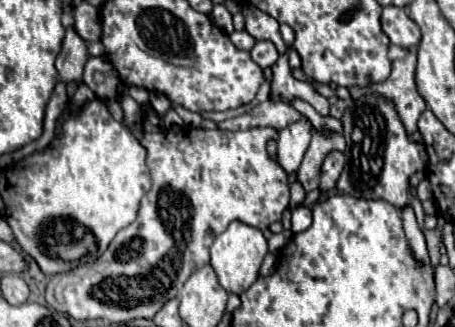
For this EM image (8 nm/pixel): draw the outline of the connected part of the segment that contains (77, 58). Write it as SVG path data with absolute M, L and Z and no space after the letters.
M67 27L63 43L61 43L61 51L55 61L55 67L59 71L59 79L65 83L69 79L79 81L87 59L89 59L89 55L87 55L85 41L79 37L79 33L73 27Z

